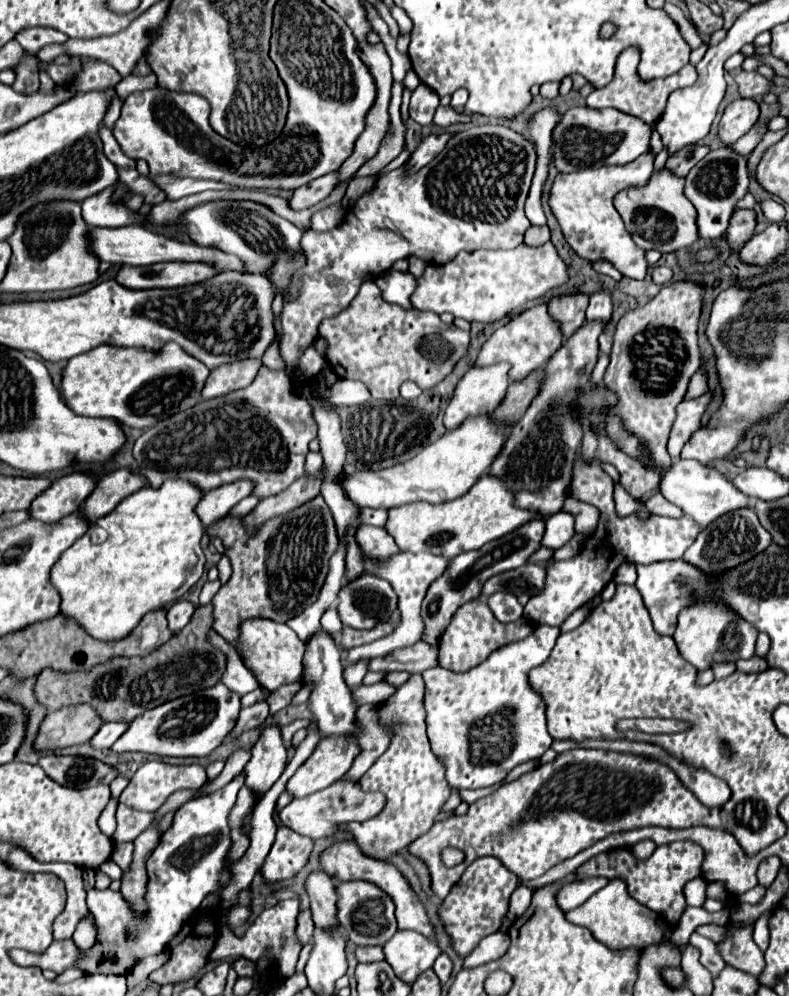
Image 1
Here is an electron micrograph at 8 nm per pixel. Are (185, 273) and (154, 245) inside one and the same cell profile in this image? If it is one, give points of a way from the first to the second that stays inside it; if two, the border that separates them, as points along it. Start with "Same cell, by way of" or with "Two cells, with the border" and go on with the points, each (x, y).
Two cells, with the border (118, 267), (120, 265), (145, 267), (148, 265), (160, 263), (204, 263), (205, 266), (213, 267), (214, 271), (217, 271), (218, 273)

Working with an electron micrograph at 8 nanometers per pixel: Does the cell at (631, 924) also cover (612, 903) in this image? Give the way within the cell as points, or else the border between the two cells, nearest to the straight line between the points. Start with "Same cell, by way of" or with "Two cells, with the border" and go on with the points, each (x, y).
Same cell, by way of (623, 912)

